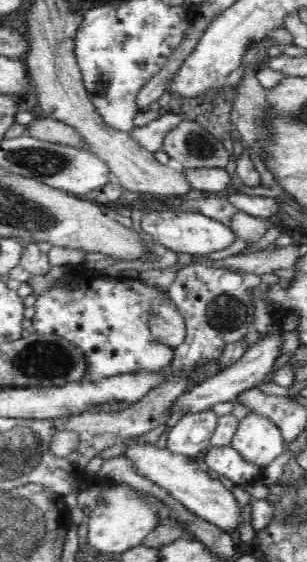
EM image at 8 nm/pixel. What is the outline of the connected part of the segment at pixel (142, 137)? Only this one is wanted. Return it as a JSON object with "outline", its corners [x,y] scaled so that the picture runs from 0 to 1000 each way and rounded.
{"outline":[[[541,196],[515,212],[489,215],[466,226],[440,226],[423,238],[482,269],[528,267],[537,240],[596,215],[586,205]]]}

